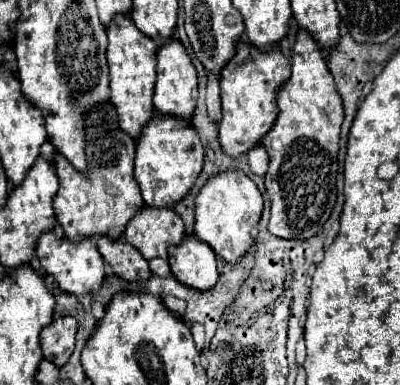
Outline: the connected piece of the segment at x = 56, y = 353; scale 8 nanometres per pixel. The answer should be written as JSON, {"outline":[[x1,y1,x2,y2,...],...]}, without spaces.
{"outline":[[55,317,45,331,41,331,41,349,47,361,57,367,63,367,75,347,75,333,77,333,77,319,73,317]]}

